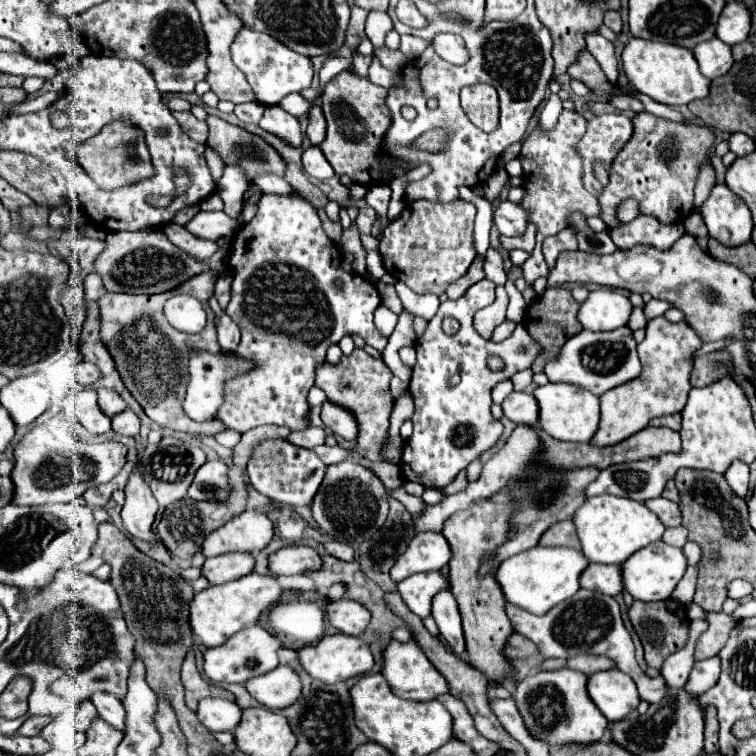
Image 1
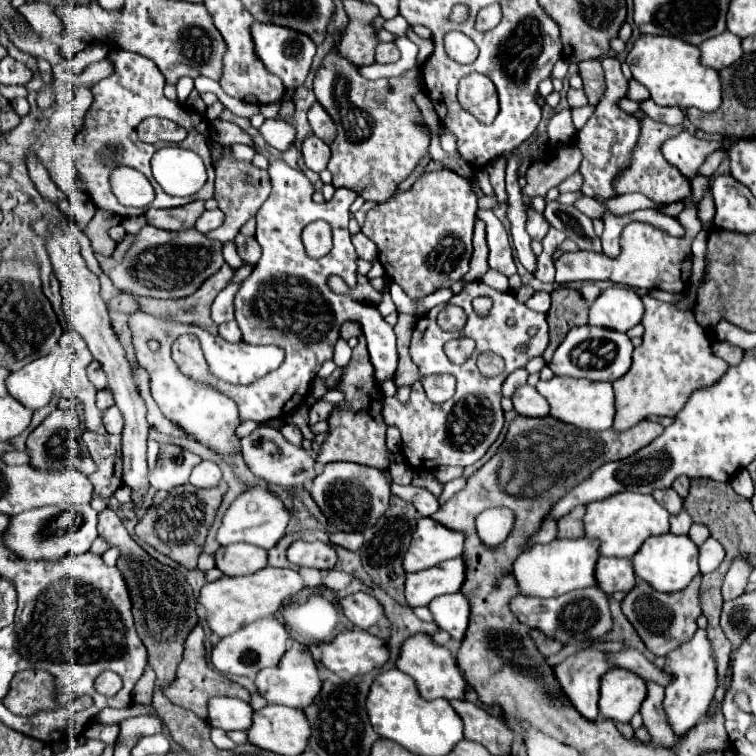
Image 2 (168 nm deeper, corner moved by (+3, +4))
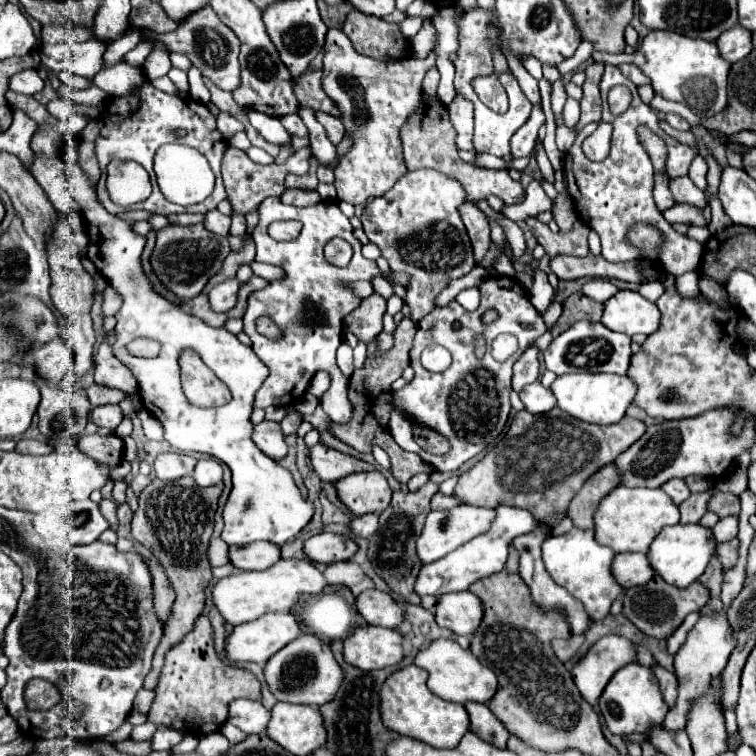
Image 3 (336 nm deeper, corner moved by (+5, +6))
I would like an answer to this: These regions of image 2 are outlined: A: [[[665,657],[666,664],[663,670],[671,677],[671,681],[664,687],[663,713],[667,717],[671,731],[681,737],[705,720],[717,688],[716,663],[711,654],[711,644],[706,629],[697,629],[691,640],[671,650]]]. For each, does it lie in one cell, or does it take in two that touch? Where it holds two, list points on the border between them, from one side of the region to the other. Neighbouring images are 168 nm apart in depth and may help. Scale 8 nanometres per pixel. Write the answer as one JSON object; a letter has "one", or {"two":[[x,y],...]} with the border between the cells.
{"A":"one"}

